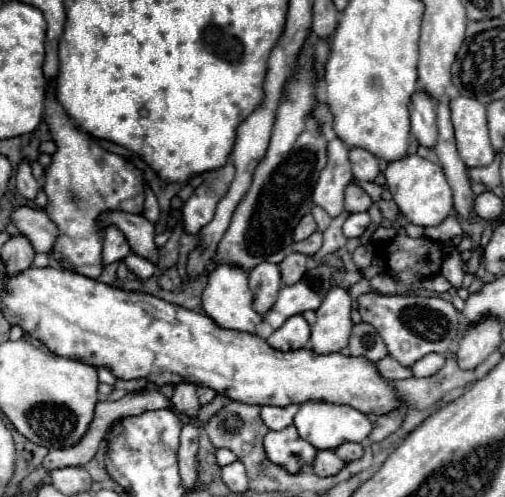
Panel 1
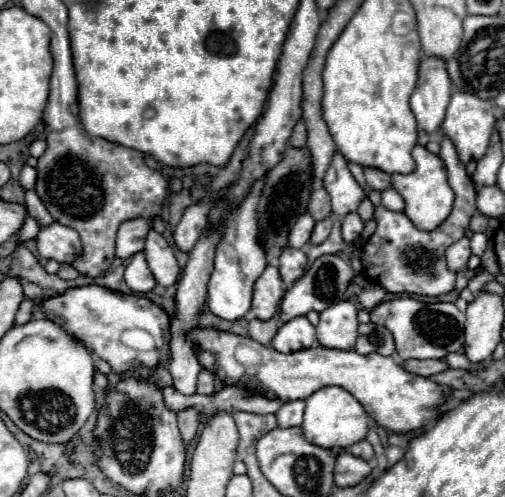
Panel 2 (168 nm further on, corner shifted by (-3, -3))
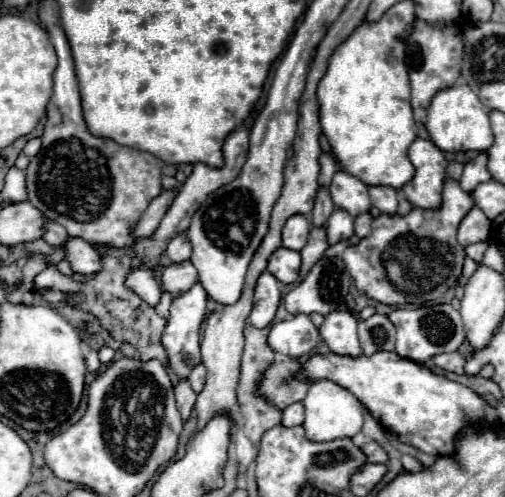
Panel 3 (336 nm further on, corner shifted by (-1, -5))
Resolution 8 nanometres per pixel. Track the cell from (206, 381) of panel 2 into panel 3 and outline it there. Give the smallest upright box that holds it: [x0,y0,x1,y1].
[188,364,206,394]

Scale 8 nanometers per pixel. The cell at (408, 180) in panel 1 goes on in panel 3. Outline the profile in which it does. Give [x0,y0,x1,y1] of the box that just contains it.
[402,138,446,210]

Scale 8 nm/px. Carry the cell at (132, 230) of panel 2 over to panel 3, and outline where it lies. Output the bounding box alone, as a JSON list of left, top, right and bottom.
[130,190,176,242]

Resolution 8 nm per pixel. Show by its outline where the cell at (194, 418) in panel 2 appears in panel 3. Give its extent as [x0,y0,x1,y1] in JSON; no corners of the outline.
[174,380,196,422]

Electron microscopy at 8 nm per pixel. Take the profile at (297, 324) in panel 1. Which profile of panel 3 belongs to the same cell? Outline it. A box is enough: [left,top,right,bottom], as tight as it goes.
[268,314,320,358]

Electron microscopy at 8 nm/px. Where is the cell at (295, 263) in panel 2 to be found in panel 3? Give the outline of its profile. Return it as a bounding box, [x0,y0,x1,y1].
[268,248,300,284]

